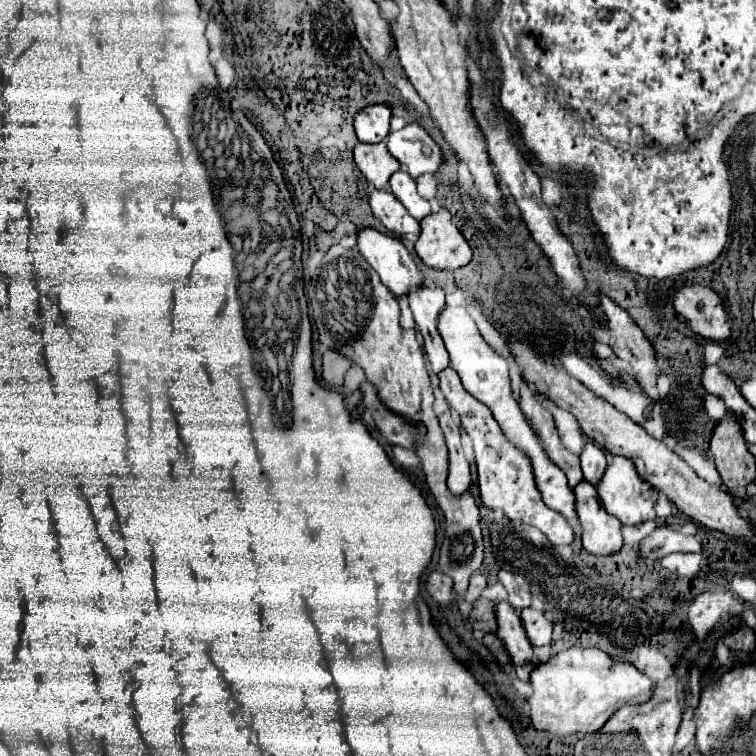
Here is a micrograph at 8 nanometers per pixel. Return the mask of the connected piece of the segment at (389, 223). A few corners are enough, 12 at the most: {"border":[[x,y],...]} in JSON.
{"border":[[389,190],[369,196],[373,214],[399,236],[419,236],[419,222]]}

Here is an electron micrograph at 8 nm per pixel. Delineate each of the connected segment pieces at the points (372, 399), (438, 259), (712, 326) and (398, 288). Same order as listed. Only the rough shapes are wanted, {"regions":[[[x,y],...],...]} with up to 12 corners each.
{"regions":[[[371,382],[361,384],[379,432],[397,446],[413,448],[423,426],[407,422],[381,402]],[[445,208],[421,220],[415,252],[427,266],[455,270],[473,256]],[[681,288],[673,306],[695,334],[731,336],[731,324],[711,288]],[[375,228],[357,246],[393,294],[423,282],[399,238]]]}

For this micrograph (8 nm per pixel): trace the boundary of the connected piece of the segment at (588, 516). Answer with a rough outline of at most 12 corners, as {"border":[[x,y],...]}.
{"border":[[579,482],[575,510],[583,548],[595,556],[621,550],[621,522]]}

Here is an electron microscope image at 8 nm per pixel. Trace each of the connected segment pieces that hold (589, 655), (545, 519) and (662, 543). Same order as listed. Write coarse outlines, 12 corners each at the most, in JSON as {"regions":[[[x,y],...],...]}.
{"regions":[[[599,648],[531,672],[531,722],[597,732],[655,682]],[[451,366],[437,374],[473,440],[483,504],[541,548],[573,530],[545,506],[527,456]],[[659,526],[639,542],[639,558],[701,552],[697,538]]]}

